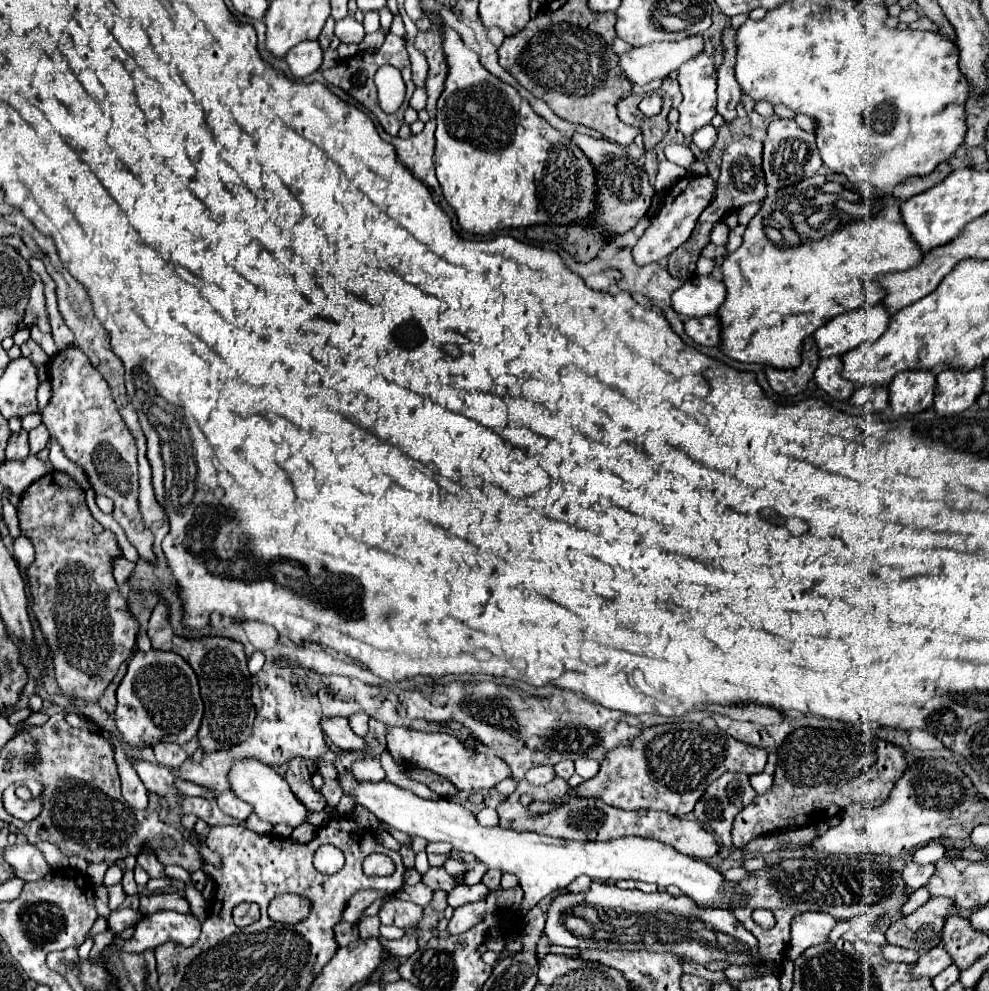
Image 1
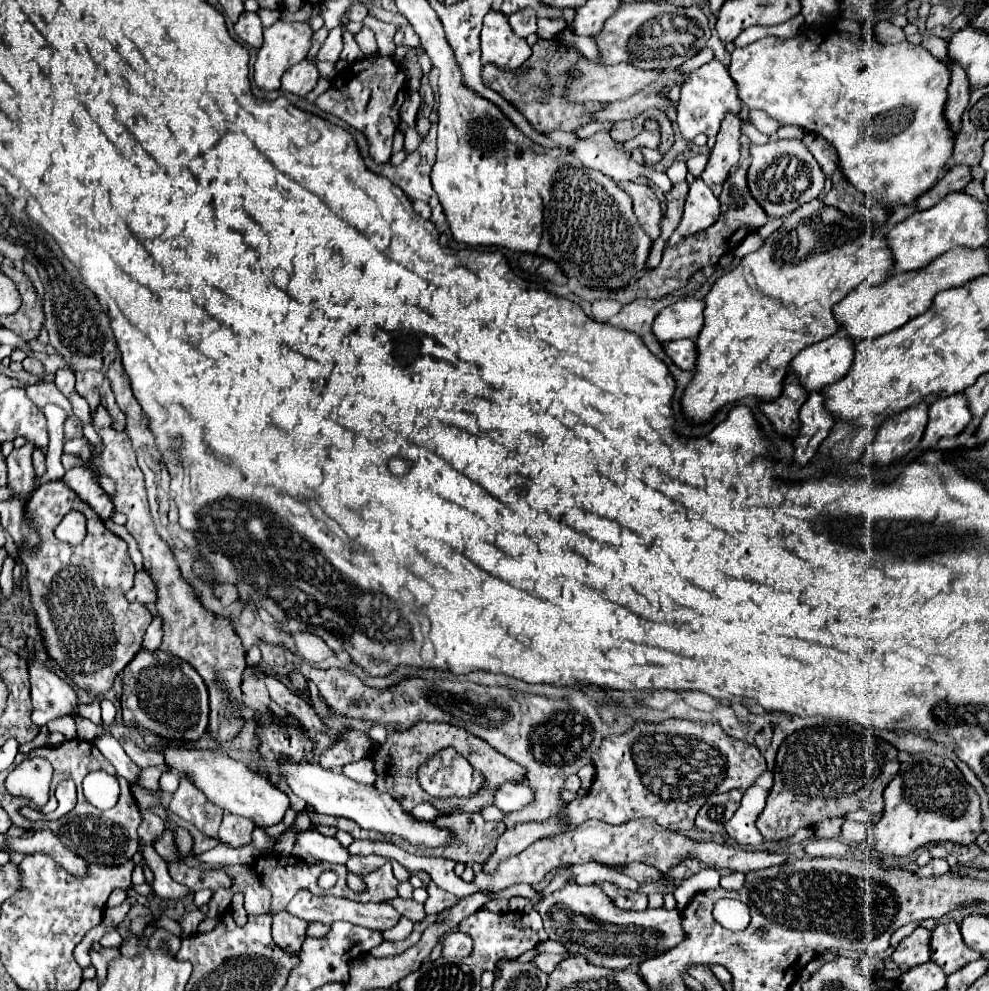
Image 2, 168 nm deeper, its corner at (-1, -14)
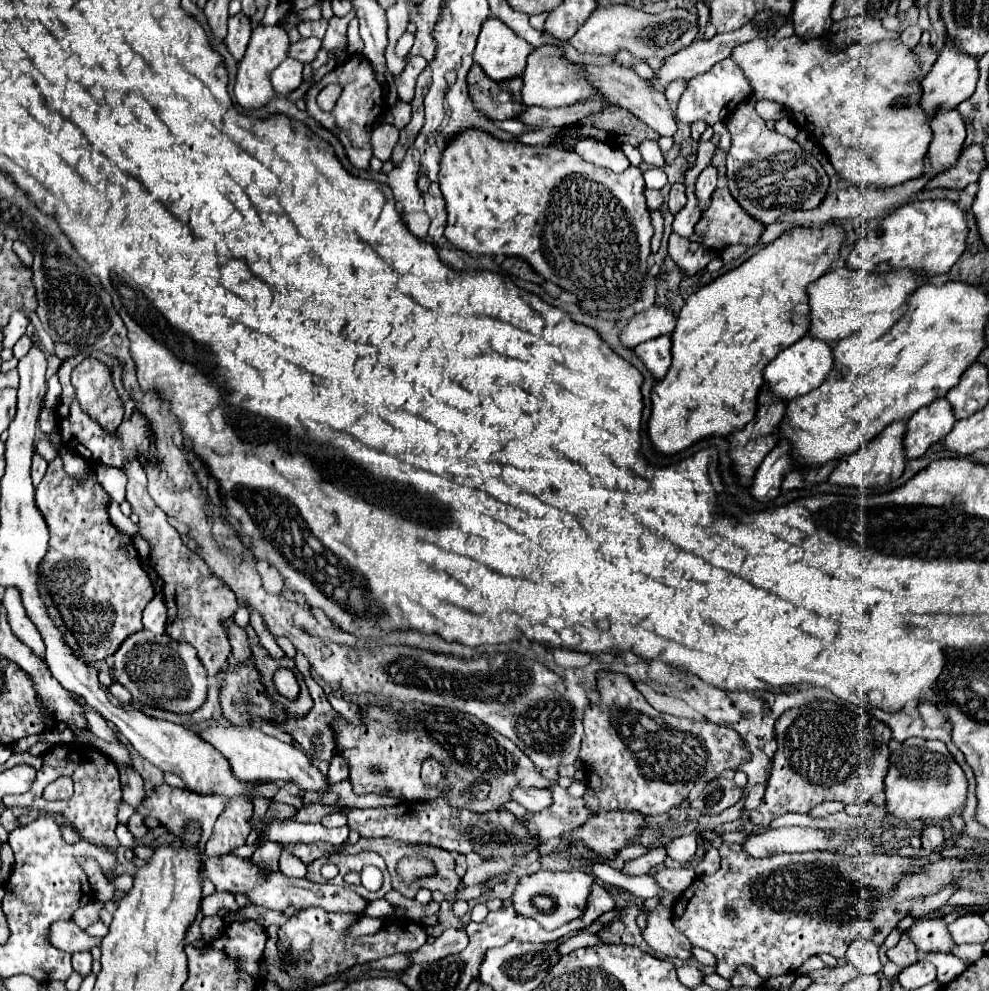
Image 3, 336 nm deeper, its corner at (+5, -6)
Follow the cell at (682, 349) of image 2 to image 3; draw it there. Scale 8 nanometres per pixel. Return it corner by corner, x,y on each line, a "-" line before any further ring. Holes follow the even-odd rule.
658,336
654,340
642,342
634,348
634,354
656,380
662,380
670,366
670,336

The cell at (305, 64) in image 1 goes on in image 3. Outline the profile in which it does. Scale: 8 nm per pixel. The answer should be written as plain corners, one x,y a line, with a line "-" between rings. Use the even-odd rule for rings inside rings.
286,58
274,72
272,72
272,86
276,94
290,94
294,92
300,84
302,84
302,68
304,64
294,60
294,58

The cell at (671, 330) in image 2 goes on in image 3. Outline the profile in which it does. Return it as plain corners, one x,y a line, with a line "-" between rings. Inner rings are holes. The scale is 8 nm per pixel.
652,306
644,312
638,312
622,330
620,342
626,348
634,348
646,340
672,334
672,326
676,326
676,314
666,308

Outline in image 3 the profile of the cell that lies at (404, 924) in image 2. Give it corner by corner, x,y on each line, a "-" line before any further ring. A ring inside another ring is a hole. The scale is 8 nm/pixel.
382,898
382,900
372,900
372,902
368,902
364,914
366,914
366,916
380,918
380,920
390,920
390,918
394,916
394,910
392,910
392,904
388,904
388,902

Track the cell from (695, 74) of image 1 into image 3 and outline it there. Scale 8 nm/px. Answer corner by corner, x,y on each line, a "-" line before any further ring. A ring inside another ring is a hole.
728,58
724,62
718,62
710,72
698,74
688,82
688,88
678,102
676,118
684,124
692,124
696,120
704,120
706,124
716,124
726,120
732,114
732,110
736,110
736,106
744,102
750,94
752,94
750,80
744,76
742,68
732,58

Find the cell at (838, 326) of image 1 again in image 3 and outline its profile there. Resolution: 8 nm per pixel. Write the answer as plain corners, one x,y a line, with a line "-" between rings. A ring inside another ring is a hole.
800,338
798,342
794,342
790,348
782,350
766,368
764,368
764,382
766,386
770,388
772,396
776,396
778,400
784,400
784,402
790,402
792,398
798,398
798,396
804,396
808,394
810,390
818,388
828,372
832,370
832,348
826,344
826,342
816,342
814,338

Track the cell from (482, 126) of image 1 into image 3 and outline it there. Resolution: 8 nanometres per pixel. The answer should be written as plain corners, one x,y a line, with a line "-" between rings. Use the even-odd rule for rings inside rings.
466,130
442,154
440,190
448,210
444,234
458,250
470,256
522,258
544,280
574,294
580,310
588,314
622,310
638,300
648,270
650,238
654,234
640,168
630,166
616,174
582,160
574,152
562,152
556,146
498,142
486,132

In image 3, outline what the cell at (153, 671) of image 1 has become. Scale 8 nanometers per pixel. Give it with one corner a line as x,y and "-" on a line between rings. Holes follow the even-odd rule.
148,630
130,634
114,652
114,680
132,692
134,700
154,704
164,710
188,714
198,710
206,700
206,670
196,656
196,650
184,642
172,640
168,634
156,636

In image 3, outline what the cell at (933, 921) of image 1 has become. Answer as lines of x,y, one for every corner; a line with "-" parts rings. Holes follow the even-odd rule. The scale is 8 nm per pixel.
902,934
898,946
888,950
888,958
890,958
890,962
898,964
900,968
906,968
906,966
912,966
914,962
918,962
918,950
912,944
912,940
908,938
908,934

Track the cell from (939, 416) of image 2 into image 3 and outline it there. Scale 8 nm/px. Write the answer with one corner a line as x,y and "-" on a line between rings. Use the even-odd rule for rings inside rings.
938,398
926,408
920,408
908,422
904,432
906,460
920,458
932,444
942,440
954,426
956,418
946,398

